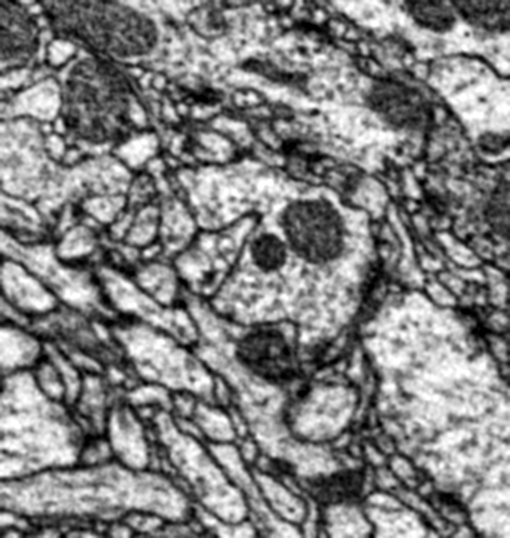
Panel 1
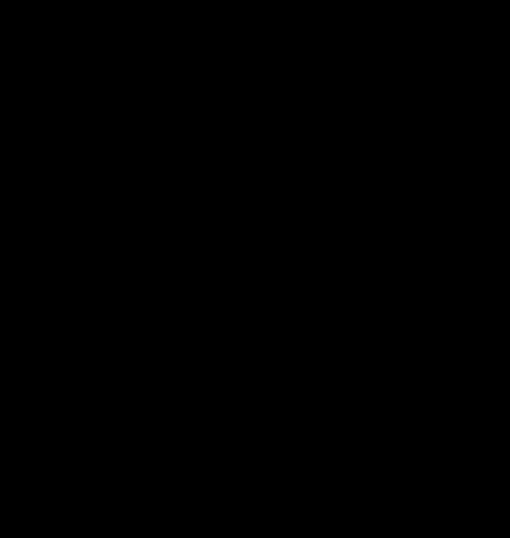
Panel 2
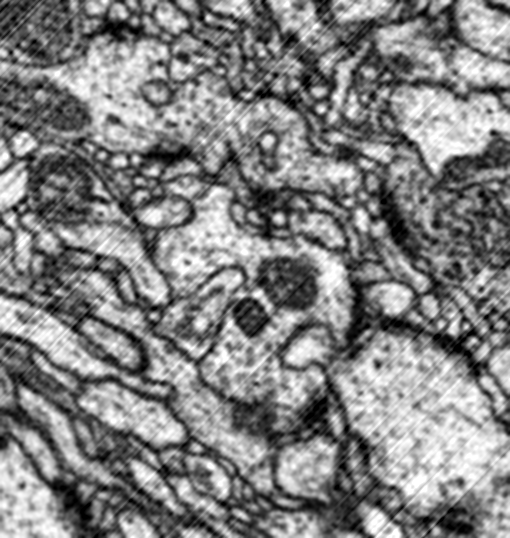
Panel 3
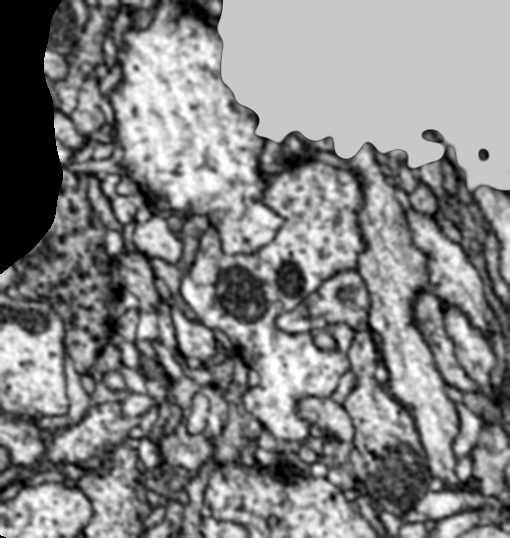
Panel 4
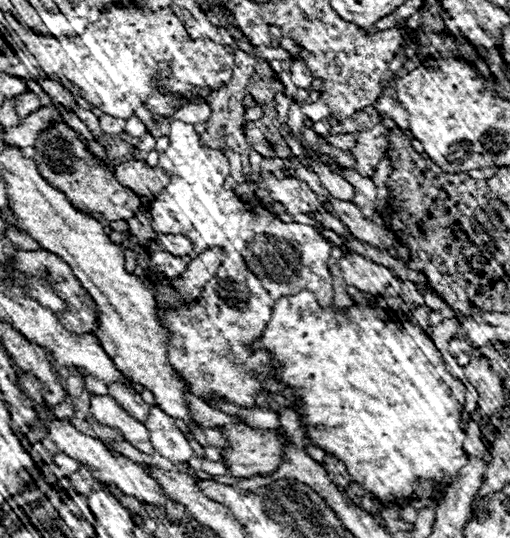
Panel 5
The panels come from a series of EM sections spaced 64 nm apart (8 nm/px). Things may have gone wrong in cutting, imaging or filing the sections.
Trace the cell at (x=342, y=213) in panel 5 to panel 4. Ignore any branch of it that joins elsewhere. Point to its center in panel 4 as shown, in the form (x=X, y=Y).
(x=138, y=276)

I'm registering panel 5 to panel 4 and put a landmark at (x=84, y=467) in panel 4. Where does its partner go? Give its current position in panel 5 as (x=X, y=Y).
(x=355, y=40)

